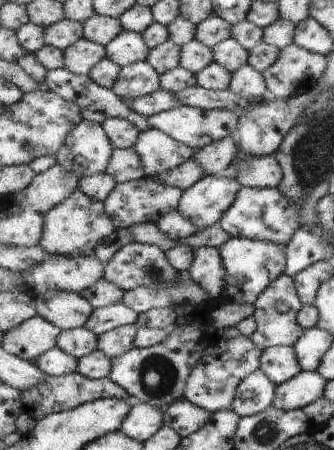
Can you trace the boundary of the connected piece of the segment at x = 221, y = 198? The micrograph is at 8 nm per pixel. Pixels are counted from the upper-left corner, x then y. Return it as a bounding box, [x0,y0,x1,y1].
[179,174,242,230]

